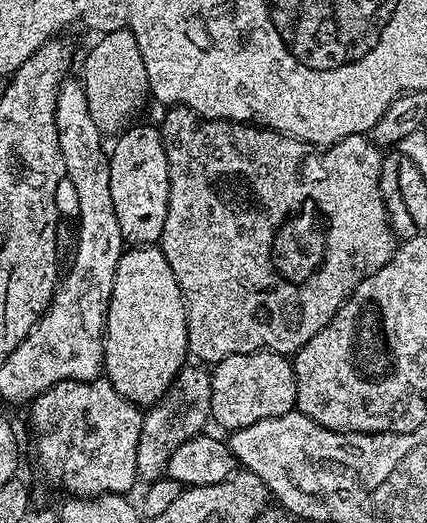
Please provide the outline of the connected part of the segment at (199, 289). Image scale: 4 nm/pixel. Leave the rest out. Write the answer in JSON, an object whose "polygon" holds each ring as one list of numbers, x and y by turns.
{"polygon":[[175,105,166,108,164,112,165,118,159,121,159,128,163,151,167,151,169,202,167,219,163,219,163,235,159,248,167,259,177,280,181,297,185,300,189,353,197,356,198,358,194,358,201,363,216,363,231,355,244,353,296,353,336,315,337,308,352,295,355,287,359,287,363,279,379,271,379,267,386,265,397,250,399,241,393,228,389,226,389,216,379,187,382,150,364,133,352,133,333,145,318,147,256,123,210,121,185,105]]}

